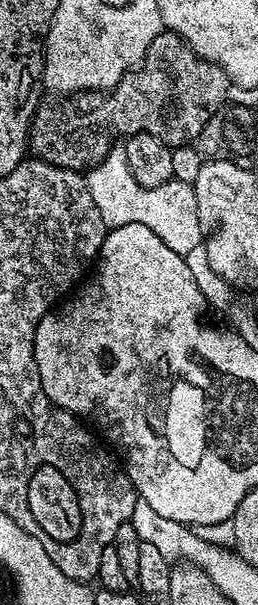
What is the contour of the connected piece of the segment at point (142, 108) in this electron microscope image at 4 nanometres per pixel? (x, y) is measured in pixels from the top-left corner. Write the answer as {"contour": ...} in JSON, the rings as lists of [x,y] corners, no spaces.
{"contour":[[[164,30],[154,39],[145,60],[133,70],[126,73],[121,82],[105,94],[95,90],[83,92],[77,97],[78,104],[86,108],[87,132],[78,125],[74,117],[73,99],[66,98],[59,108],[39,107],[34,113],[34,119],[30,125],[30,138],[28,148],[39,160],[45,160],[47,164],[56,164],[60,168],[71,170],[86,170],[91,166],[103,163],[107,154],[110,153],[114,140],[117,136],[129,138],[147,132],[153,136],[159,136],[165,144],[171,146],[186,146],[197,141],[200,130],[227,103],[226,95],[232,91],[232,85],[228,74],[219,64],[213,64],[211,60],[205,60],[196,50],[182,37],[174,32]]]}

